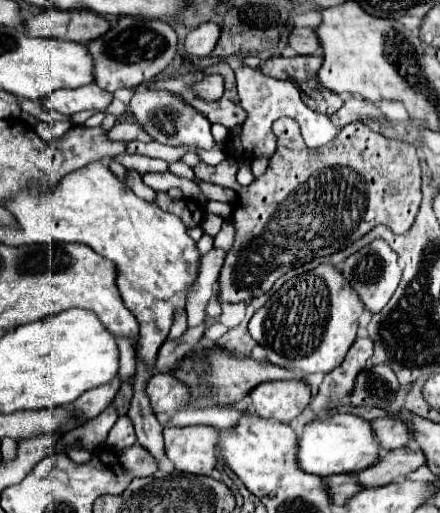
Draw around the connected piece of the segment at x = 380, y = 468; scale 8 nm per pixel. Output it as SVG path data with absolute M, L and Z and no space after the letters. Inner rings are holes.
M414 444L398 448L398 450L382 450L378 456L378 462L374 466L368 466L366 470L352 472L352 476L358 480L360 486L384 486L390 482L396 482L404 478L406 474L414 472L418 466L424 464L424 454Z

